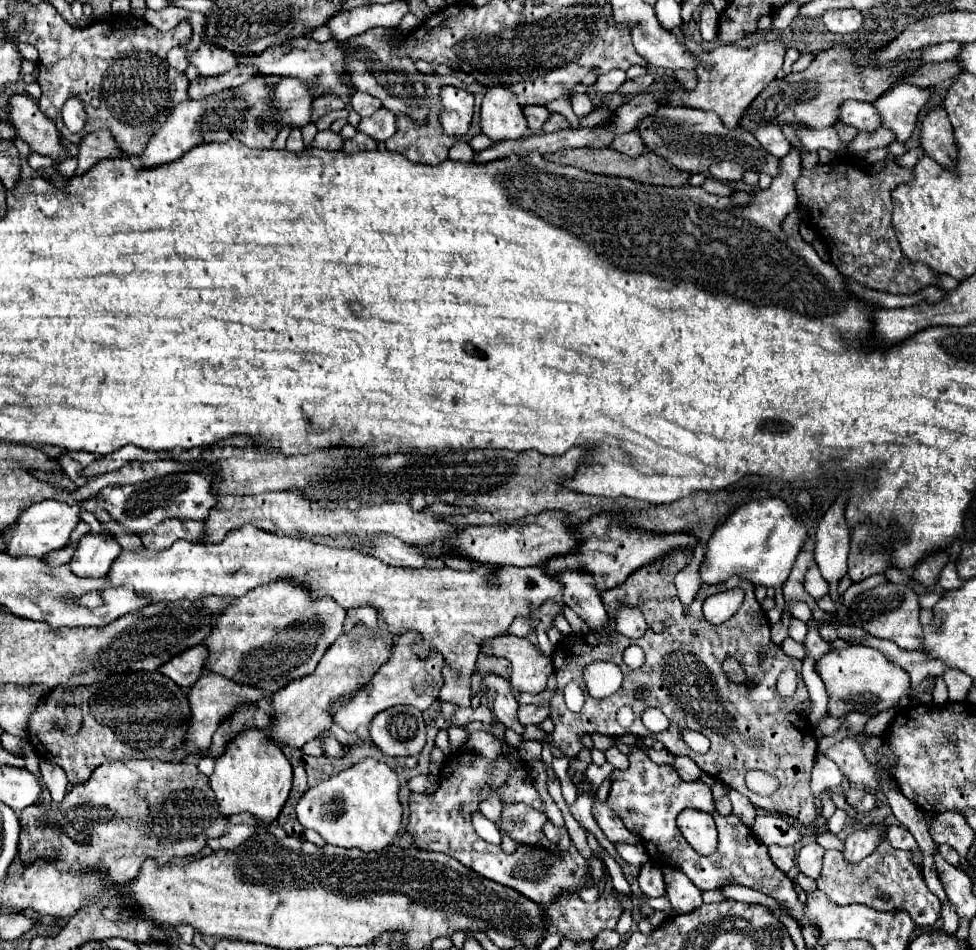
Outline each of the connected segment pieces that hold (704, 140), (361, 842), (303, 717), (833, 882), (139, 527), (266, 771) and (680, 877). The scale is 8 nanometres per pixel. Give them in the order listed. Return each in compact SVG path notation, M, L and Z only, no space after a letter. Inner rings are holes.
M659 106L651 118L643 118L637 128L643 134L643 142L663 156L669 164L687 172L707 172L711 164L721 160L731 160L741 164L745 170L767 172L769 176L777 174L779 160L771 156L751 132L743 128L727 128L715 112L697 110L697 108L679 108L679 106Z
M363 758L357 764L345 768L343 772L319 782L317 786L309 788L301 800L297 802L297 820L303 824L303 828L311 828L323 836L325 842L341 848L359 848L363 852L371 850L383 850L389 846L395 838L395 834L401 828L401 802L399 802L399 778L397 774L381 760L375 758Z
M379 622L375 626L375 634L365 624L355 624L353 630L341 634L325 652L323 660L319 660L313 674L297 678L295 682L289 682L283 690L273 694L273 716L277 720L277 728L271 732L271 736L279 744L287 744L293 748L301 748L305 742L319 738L325 734L331 724L331 704L335 700L349 700L355 696L355 692L367 682L371 682L373 674L379 672L383 662L391 656L391 650L395 648L397 636L387 632L387 626Z
M885 836L879 840L879 846L873 854L863 858L859 864L849 864L839 850L827 850L823 858L821 876L817 880L821 892L839 906L847 904L867 904L877 912L909 912L911 920L917 926L933 926L941 916L941 900L927 888L921 868L911 862L907 851L895 850ZM877 890L885 892L889 900L881 900Z
M179 472L179 474L167 474L159 480L151 482L139 482L139 484L125 484L125 486L107 486L99 492L95 498L101 508L109 512L115 524L121 528L127 528L133 534L153 530L159 526L159 522L167 518L189 518L189 520L203 520L207 518L211 506L215 504L215 498L211 490L211 478L203 472Z
M245 728L237 732L237 736L227 742L223 754L215 756L215 770L209 776L211 790L215 792L223 816L249 812L265 824L277 820L289 796L291 780L293 772L289 758L279 746L275 746L275 742L271 742L271 738L267 738L267 730L259 728Z
M675 868L663 870L665 884L667 884L667 898L673 906L673 914L687 914L703 904L701 892L693 886L693 882Z

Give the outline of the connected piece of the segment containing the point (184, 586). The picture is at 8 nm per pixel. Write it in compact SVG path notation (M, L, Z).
M253 524L231 530L225 540L217 544L179 540L163 552L147 548L123 550L111 564L105 580L111 582L111 586L129 584L139 598L147 598L155 604L179 598L197 600L209 594L241 598L245 592L283 576L291 576L297 582L307 584L313 596L327 594L335 598L345 610L359 608L363 604L375 606L393 634L409 630L421 632L425 642L423 646L417 646L415 652L425 658L429 646L433 646L443 654L449 668L443 668L445 686L441 688L439 698L443 702L455 702L457 706L471 706L469 676L483 640L503 634L515 616L529 616L547 598L565 606L559 582L555 578L547 578L541 566L503 566L495 576L487 576L485 568L471 572L457 572L447 566L443 570L395 568L357 550L279 536L275 532L259 530Z

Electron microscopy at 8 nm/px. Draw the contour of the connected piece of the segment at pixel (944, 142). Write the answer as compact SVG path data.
M935 106L921 122L921 148L939 164L953 166L955 140L953 128L943 106Z

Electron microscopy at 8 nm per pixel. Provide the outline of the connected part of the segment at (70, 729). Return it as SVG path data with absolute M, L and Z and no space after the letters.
M67 708L67 726L65 732L67 734L75 734L81 726L81 712L77 708Z

